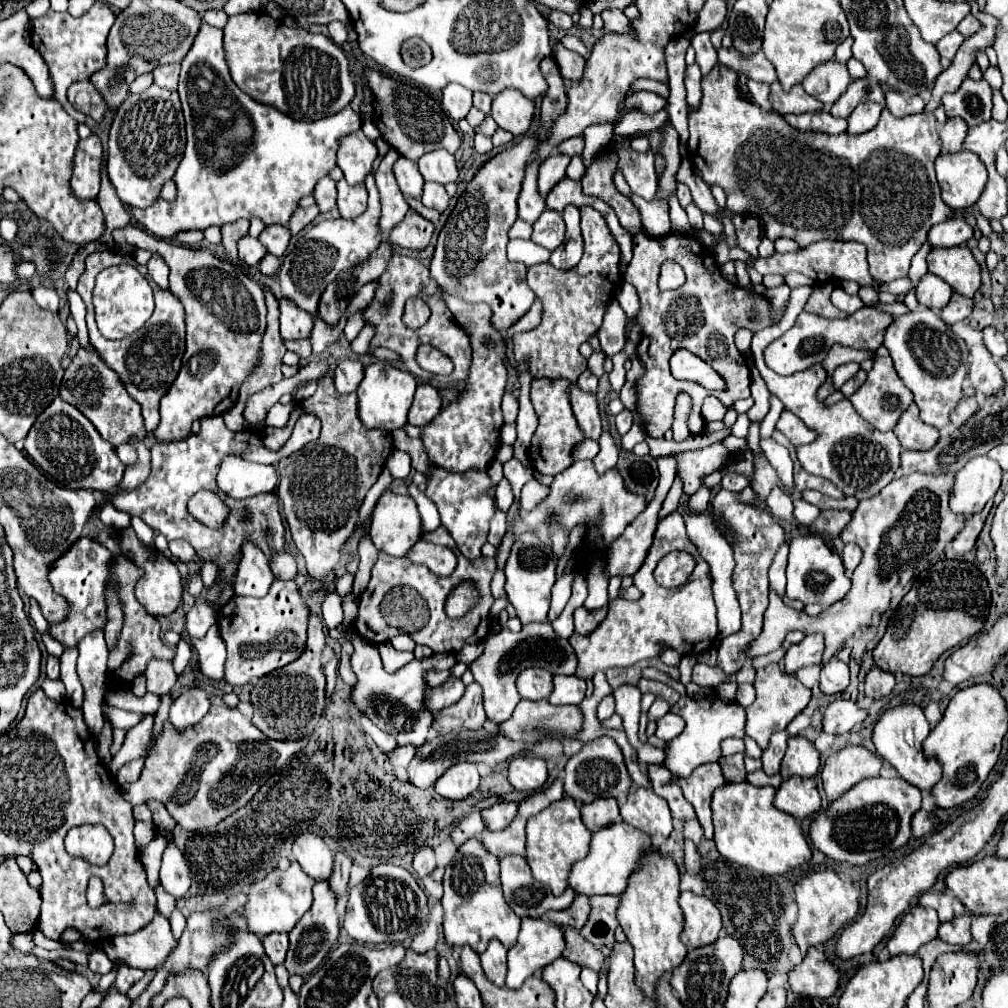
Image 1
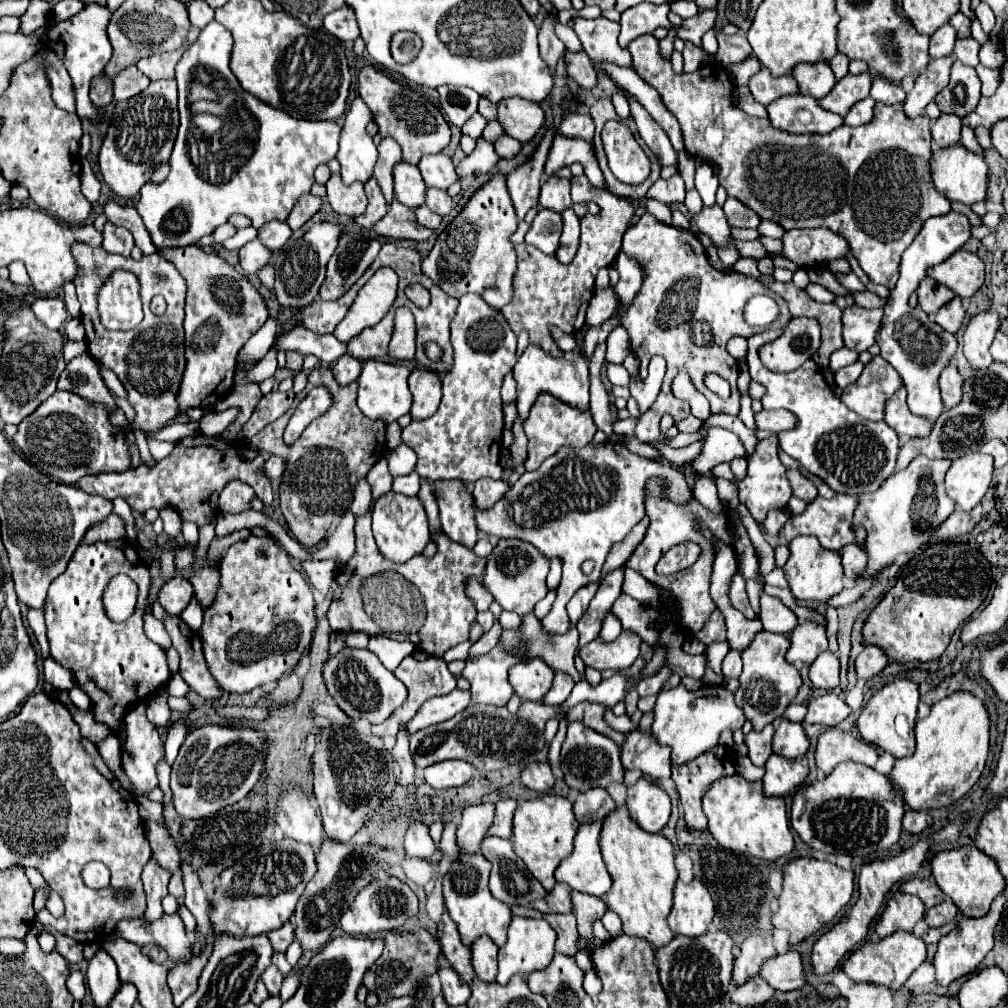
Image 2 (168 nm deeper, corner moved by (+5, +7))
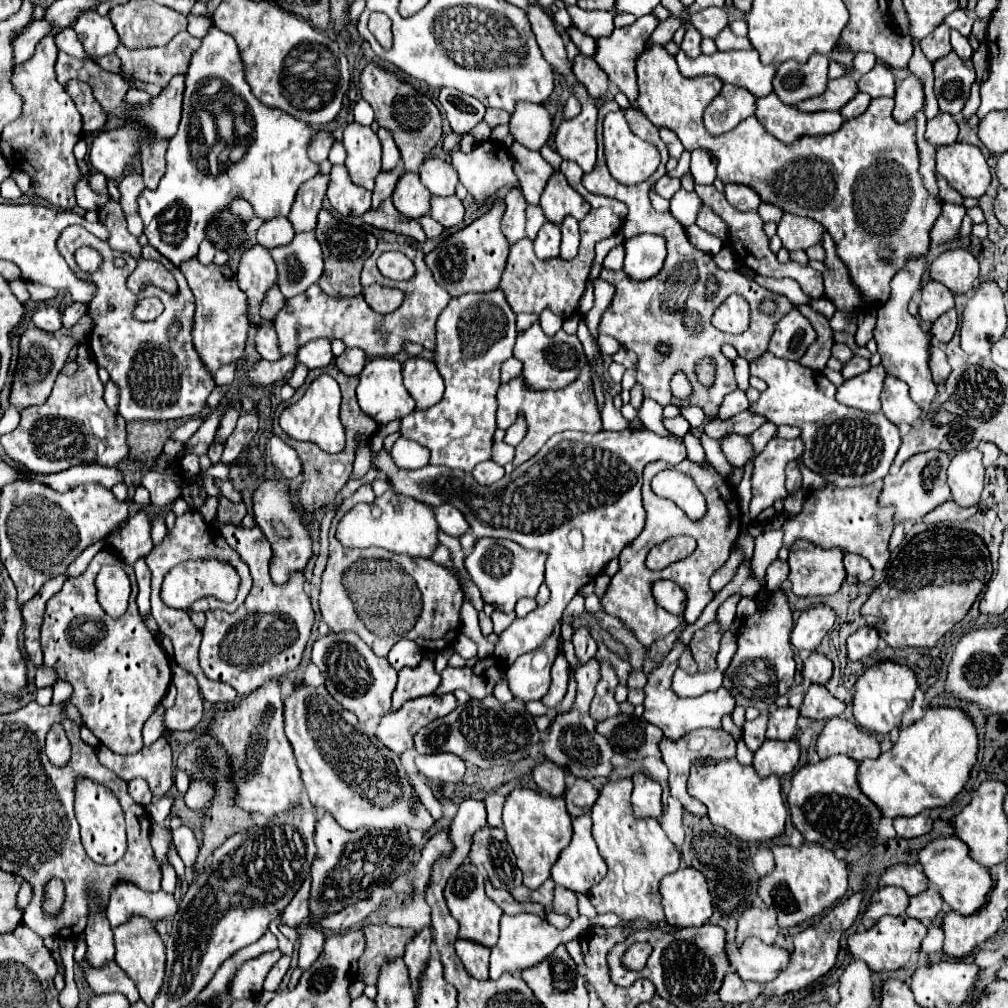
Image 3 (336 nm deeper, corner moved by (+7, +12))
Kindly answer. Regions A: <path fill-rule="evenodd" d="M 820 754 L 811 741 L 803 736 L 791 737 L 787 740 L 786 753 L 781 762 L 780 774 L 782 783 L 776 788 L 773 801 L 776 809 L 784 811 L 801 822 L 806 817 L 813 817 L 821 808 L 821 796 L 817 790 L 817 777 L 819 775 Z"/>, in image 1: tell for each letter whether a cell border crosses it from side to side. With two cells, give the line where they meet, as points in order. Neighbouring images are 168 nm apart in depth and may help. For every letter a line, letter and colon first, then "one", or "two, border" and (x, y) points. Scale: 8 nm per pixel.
A: two, border (816, 778), (793, 774), (782, 780)

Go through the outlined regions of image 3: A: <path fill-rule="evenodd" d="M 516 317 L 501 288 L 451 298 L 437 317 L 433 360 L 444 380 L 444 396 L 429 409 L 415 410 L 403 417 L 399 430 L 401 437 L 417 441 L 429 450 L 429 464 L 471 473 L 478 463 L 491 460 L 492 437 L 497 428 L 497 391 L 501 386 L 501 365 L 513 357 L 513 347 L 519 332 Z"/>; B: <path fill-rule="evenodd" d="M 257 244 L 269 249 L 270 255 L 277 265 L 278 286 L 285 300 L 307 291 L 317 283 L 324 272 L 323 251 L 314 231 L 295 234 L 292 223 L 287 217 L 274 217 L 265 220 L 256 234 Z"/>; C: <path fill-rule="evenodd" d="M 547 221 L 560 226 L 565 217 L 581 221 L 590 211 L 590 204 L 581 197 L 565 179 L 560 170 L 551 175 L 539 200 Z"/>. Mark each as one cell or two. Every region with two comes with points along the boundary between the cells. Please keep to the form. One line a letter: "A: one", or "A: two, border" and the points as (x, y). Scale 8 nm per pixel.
A: one
B: two, border (295, 234), (282, 246), (276, 246), (269, 250)
C: one

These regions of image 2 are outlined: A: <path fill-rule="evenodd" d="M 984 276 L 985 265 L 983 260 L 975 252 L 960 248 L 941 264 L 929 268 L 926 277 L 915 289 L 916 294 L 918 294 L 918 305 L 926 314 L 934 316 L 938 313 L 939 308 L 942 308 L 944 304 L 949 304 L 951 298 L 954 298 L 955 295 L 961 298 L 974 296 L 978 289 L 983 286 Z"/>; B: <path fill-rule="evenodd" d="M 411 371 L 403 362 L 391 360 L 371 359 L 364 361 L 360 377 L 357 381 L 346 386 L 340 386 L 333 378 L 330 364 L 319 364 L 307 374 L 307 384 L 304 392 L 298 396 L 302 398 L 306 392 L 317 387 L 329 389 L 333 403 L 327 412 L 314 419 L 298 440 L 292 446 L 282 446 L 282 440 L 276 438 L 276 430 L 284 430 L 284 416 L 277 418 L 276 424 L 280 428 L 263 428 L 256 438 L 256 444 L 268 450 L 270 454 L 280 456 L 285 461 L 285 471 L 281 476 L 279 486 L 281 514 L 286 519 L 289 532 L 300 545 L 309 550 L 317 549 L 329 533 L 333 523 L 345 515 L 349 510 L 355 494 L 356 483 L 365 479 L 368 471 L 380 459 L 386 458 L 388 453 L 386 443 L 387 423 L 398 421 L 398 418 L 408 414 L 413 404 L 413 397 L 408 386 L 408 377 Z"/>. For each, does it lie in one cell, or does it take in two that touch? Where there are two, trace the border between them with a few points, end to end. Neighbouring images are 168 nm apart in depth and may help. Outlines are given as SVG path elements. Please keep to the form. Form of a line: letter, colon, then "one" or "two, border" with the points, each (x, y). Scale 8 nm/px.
A: two, border (927, 275), (945, 285), (954, 295)
B: two, border (357, 381), (357, 407), (370, 419), (386, 423)

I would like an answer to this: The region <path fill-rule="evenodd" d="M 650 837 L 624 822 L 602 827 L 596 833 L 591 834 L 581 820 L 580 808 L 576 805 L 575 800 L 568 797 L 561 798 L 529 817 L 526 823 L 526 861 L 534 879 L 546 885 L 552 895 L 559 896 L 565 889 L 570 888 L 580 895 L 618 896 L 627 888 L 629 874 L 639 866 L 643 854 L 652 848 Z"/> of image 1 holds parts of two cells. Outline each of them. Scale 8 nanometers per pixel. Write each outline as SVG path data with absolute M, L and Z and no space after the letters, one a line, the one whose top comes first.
M561 798L526 823L526 861L534 879L546 885L551 894L559 896L568 888L571 866L589 852L592 834L581 820L580 808L572 798Z
M624 822L602 827L592 834L587 855L571 866L567 879L568 888L576 891L576 894L587 896L621 895L627 888L629 874L639 866L646 850L652 848L650 837Z

